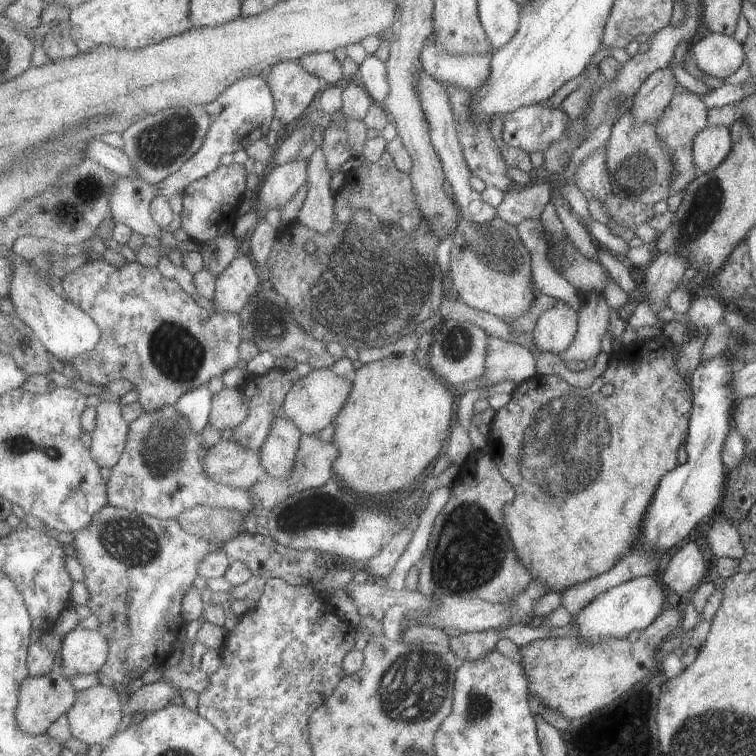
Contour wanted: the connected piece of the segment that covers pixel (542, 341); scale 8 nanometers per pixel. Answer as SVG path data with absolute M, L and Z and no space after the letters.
M563 301L541 313L530 332L533 349L537 352L562 353L573 340L578 327L578 314Z

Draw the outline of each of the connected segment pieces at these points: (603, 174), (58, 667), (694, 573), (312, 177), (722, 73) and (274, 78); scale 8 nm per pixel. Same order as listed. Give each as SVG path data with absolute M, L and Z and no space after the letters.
M604 148L586 156L579 163L574 172L574 183L587 201L595 198L603 204L604 198L611 193Z
M57 660L54 670L38 677L27 677L20 688L18 725L30 735L47 733L55 720L73 708L78 692L71 681L62 673L62 662Z
M691 539L680 543L670 554L668 564L661 574L665 594L689 592L705 572L703 558Z
M317 146L309 158L309 189L298 213L297 222L326 235L336 225L336 195L329 188L332 172L328 169L323 147Z
M709 33L690 46L693 60L706 79L716 81L733 74L744 60L740 43L733 37Z
M285 61L272 68L265 74L265 78L271 87L276 102L275 117L284 125L291 124L295 118L299 118L315 100L317 92L323 90L326 85L317 75L306 71L299 61Z

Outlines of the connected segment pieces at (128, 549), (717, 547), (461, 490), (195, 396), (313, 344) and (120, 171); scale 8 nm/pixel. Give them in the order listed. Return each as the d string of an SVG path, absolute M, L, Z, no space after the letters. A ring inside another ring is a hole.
M107 504L95 514L94 520L91 521L89 526L73 534L73 548L76 551L77 561L84 571L83 583L89 592L87 606L99 619L100 625L97 630L101 634L104 634L110 642L110 657L107 659L106 664L103 665L103 668L97 673L100 676L100 682L111 688L122 685L126 689L135 678L141 679L141 676L147 672L149 666L157 670L162 670L165 667L167 658L173 654L175 647L179 646L179 641L177 640L179 638L179 629L187 623L183 616L182 602L185 595L190 591L190 588L193 587L193 580L199 576L198 568L202 560L214 549L213 541L209 542L197 535L192 535L182 527L182 523L179 523L178 519L162 519L153 515L141 514Z
M715 514L713 518L713 524L711 524L711 527L707 532L706 539L708 541L707 544L711 545L712 553L718 558L729 557L738 561L745 554L745 552L743 545L741 544L738 532L736 531L735 525L732 524L731 521L728 521L727 519L719 516L718 514Z
M487 454L475 462L474 469L473 460L467 460L465 470L467 472L460 473L452 482L448 500L433 520L426 550L417 561L416 590L428 597L457 595L503 605L525 590L530 582L530 574L515 556L503 522L502 506L514 500L514 490L498 473L494 460Z
M203 385L186 392L176 402L178 411L188 420L193 432L201 433L210 424L213 395L207 385Z
M260 288L255 296L247 302L245 308L238 312L242 319L242 338L248 341L254 341L261 352L269 351L276 358L290 357L298 363L310 364L315 369L322 369L333 366L337 358L329 354L326 341L315 338L310 335L299 322L293 321L294 314L290 309L287 298L274 288Z
M100 137L88 141L85 146L86 158L102 164L107 170L117 176L137 177L131 159L128 158L123 149L106 144Z

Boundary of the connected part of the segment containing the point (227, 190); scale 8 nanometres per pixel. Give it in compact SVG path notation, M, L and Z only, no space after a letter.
M242 164L221 165L214 173L196 180L185 189L181 228L187 232L191 241L202 244L227 233L233 233L235 216L246 197L244 192L248 189L247 174L247 170Z

